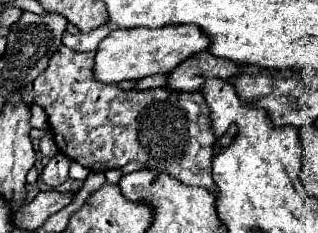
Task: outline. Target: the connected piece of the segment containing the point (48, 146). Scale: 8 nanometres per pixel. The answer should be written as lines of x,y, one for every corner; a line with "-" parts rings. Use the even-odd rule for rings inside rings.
47,128
47,134
41,138
41,152
43,152
43,156
49,156
49,154
57,152
57,144
55,144
51,128

